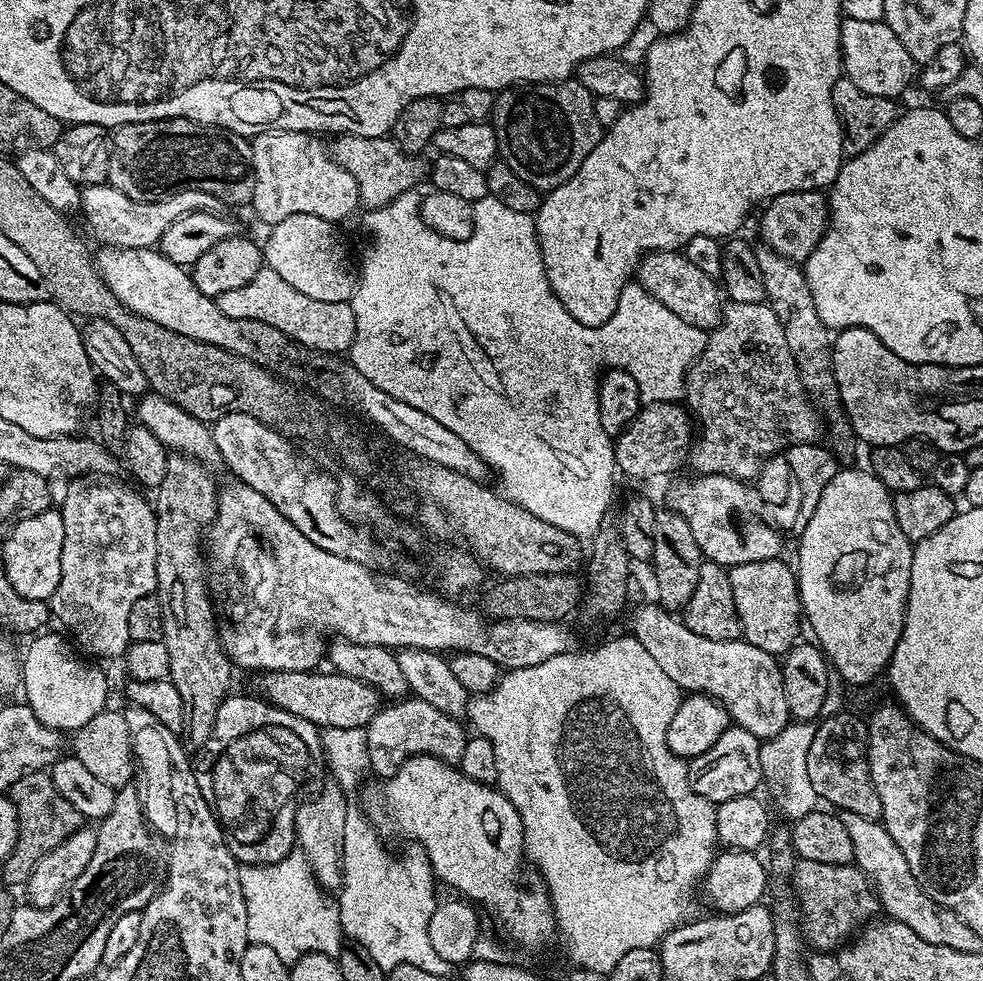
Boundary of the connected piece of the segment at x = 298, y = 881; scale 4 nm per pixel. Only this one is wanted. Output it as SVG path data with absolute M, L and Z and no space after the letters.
M293 849L284 859L276 860L274 863L241 865L239 882L242 885L243 898L246 900L249 943L270 946L287 964L293 964L309 953L339 957L342 942L344 943L339 908L337 903L328 903L327 893L314 878L309 860L303 851Z

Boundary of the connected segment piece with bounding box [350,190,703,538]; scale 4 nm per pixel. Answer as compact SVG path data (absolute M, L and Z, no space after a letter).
M413 190L403 192L391 200L386 206L373 208L367 213L364 220L364 228L372 235L372 245L364 256L364 265L358 268L358 283L351 298L354 310L354 342L350 349L350 359L358 370L378 386L378 390L386 390L391 398L398 398L425 414L430 414L436 422L442 423L447 429L458 434L466 442L466 446L477 453L484 460L489 469L492 468L500 475L499 491L508 500L520 504L530 514L542 518L542 522L550 522L550 526L558 526L566 530L570 535L577 538L592 538L599 530L609 515L608 503L612 500L612 475L617 475L616 458L614 455L613 437L602 430L602 422L598 418L598 379L602 374L604 363L609 369L621 369L623 372L634 372L646 366L648 354L660 354L662 348L680 348L682 360L691 359L696 355L703 343L703 335L698 328L692 331L692 327L686 326L684 321L676 314L664 314L658 316L660 324L654 324L652 332L646 334L622 334L622 344L616 342L616 338L608 338L604 342L598 342L598 330L591 324L586 324L588 332L576 332L576 320L558 302L558 298L552 292L550 282L546 278L546 270L542 262L540 244L536 241L536 222L527 212L510 210L510 206L502 206L498 198L486 195L475 201L474 215L476 226L471 240L448 240L437 234L434 229L425 224L420 217L421 193Z

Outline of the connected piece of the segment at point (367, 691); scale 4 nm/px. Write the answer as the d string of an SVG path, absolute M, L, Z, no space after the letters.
M335 670L320 672L264 672L263 699L272 706L288 711L320 729L338 727L367 729L368 723L376 717L382 707L382 696L375 688L358 678L343 676Z

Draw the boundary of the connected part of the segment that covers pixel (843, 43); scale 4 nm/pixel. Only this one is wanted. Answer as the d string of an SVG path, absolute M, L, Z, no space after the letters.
M847 17L840 22L840 49L844 55L843 75L858 90L866 90L866 94L878 94L878 98L896 100L914 84L914 77L918 72L916 61L910 58L906 46L898 42L894 30L878 21L862 21L861 19Z

